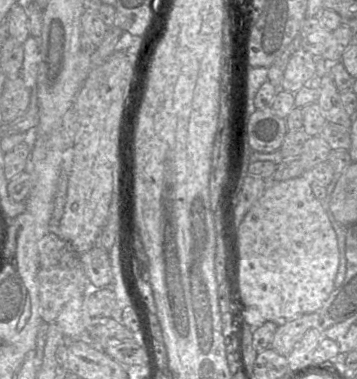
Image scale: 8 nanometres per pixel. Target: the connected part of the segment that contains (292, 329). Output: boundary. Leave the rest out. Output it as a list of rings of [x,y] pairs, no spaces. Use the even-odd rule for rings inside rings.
[[[318,313],[304,314],[277,327],[270,348],[288,357],[295,345],[311,328],[319,329]]]

